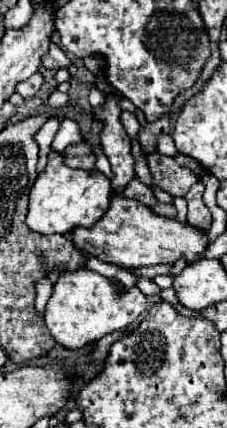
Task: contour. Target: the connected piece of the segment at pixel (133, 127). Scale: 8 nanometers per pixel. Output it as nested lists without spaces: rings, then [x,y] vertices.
[[[123,112],[123,126],[125,126],[125,130],[127,130],[127,134],[131,136],[131,138],[135,138],[137,140],[137,136],[139,136],[139,128],[141,128],[141,124],[137,122],[137,118],[135,118],[135,114],[131,114],[131,112]]]

